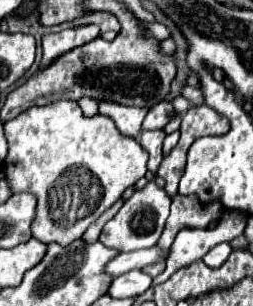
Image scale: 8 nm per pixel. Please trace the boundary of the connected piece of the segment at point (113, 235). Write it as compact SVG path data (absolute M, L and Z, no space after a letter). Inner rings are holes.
M151 180L145 188L137 190L129 200L125 200L123 208L105 224L99 240L113 248L113 250L121 250L121 252L131 252L131 250L141 250L141 248L151 248L157 244L157 238L163 232L165 220L169 216L169 204L171 198L165 194L165 190L157 188L155 182Z

